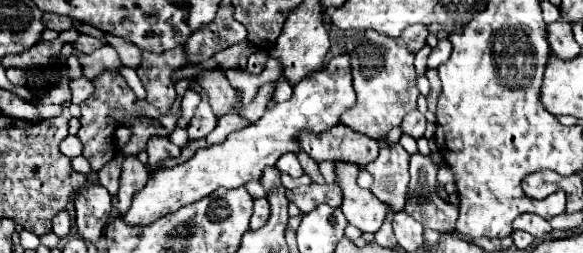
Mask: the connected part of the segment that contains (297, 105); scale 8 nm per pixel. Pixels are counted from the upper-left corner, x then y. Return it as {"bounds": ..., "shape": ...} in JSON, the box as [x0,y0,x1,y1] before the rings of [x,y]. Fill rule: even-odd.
{"bounds":[124,54,356,224],"shape":[[[340,54],[330,60],[328,68],[314,72],[310,78],[304,78],[298,86],[294,86],[294,94],[288,102],[266,108],[266,114],[258,122],[230,134],[222,144],[198,150],[198,154],[184,164],[154,172],[146,184],[146,190],[140,190],[134,196],[124,220],[130,224],[150,224],[164,214],[176,212],[178,208],[212,194],[220,186],[238,188],[250,180],[260,180],[264,168],[274,166],[282,154],[300,152],[300,132],[322,134],[338,126],[344,110],[354,104],[356,94],[350,78],[350,54]]]}

